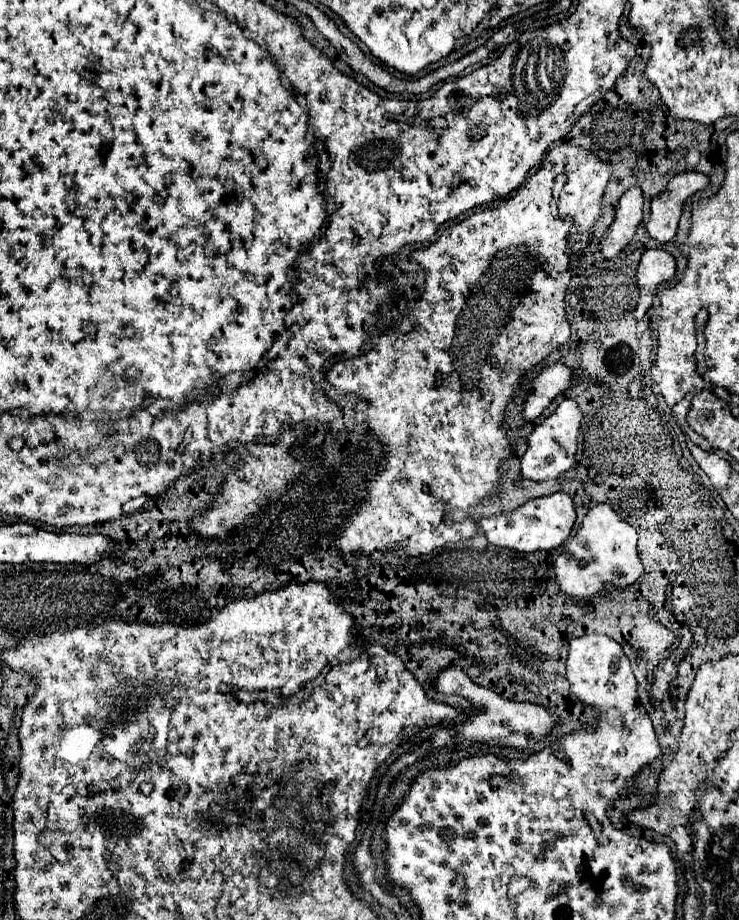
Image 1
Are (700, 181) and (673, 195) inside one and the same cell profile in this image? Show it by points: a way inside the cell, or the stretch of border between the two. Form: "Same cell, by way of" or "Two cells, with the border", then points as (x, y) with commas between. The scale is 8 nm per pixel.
Same cell, by way of (686, 192)

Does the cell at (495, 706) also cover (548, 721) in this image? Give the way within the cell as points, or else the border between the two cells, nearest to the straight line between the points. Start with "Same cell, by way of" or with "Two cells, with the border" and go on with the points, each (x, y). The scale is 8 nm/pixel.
Same cell, by way of (515, 717)

